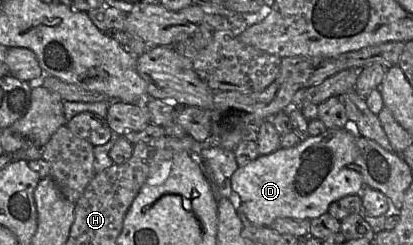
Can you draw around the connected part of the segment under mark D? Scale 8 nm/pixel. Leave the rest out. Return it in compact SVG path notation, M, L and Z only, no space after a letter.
M350 128L344 129L327 129L323 134L317 136L307 136L303 138L296 146L290 148L279 148L268 155L259 155L256 159L249 163L238 166L236 171L231 176L232 192L238 197L243 213L246 218L256 226L269 227L271 223L277 218L293 218L301 220L310 220L321 216L328 212L329 205L347 195L359 195L361 188L363 188L363 178L360 171L355 165L356 160L356 141L357 135Z

